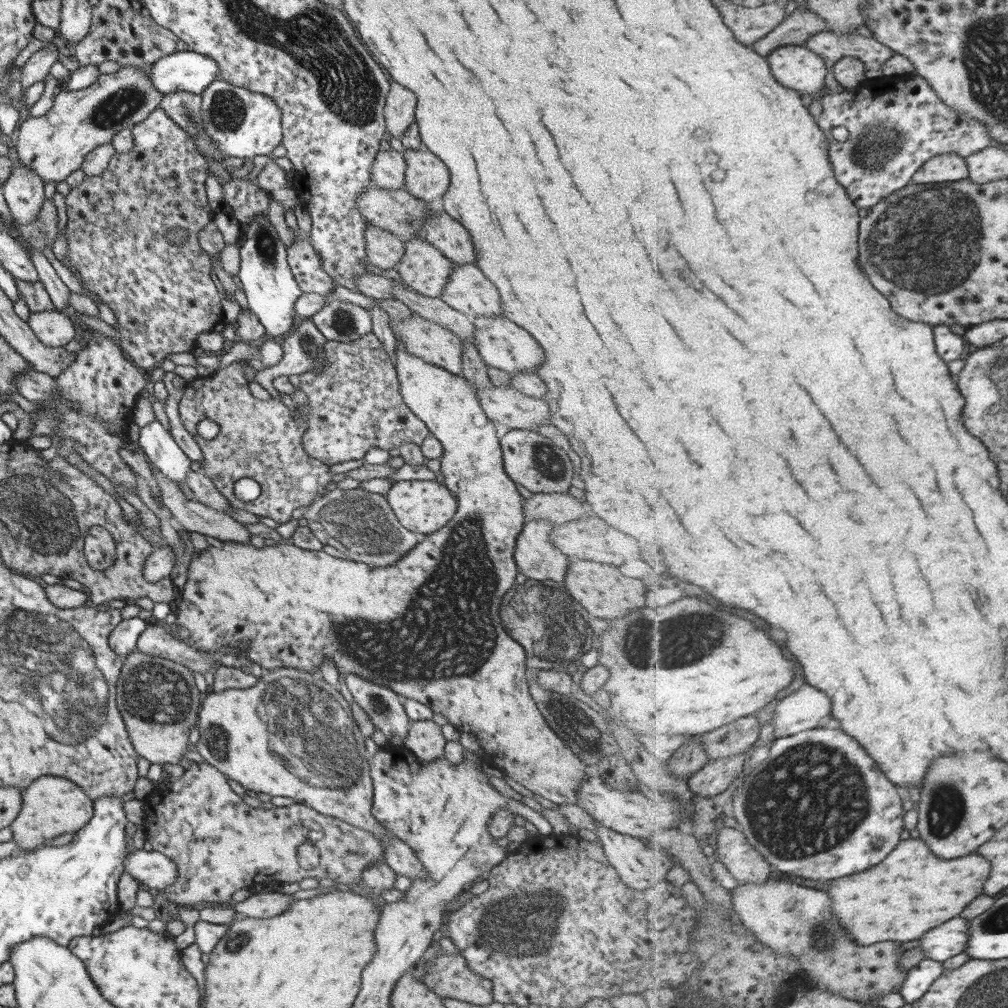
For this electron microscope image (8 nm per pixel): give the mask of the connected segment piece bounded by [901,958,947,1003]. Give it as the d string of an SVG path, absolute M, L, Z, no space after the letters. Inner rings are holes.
M925 959L909 969L901 995L909 1003L915 1003L925 996L935 982L944 975L946 966L933 959Z

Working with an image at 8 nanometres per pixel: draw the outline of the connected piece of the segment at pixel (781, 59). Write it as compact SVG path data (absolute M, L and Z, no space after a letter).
M787 45L775 49L768 57L770 67L774 77L787 88L792 88L800 94L809 94L814 98L819 90L825 90L825 78L831 68L826 64L825 59L821 58L816 52L804 45Z

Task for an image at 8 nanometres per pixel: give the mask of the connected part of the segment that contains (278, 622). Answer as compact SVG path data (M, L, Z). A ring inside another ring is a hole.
M398 343L395 349L395 364L393 366L399 384L399 395L401 395L403 403L429 429L431 436L441 443L441 468L439 469L442 475L441 483L456 500L456 511L450 520L439 530L426 535L410 551L407 551L401 559L384 567L370 567L368 564L359 561L329 556L322 550L303 550L292 544L264 545L262 549L255 548L251 543L225 540L225 543L219 549L209 546L205 551L201 551L199 555L192 555L189 566L183 570L187 573L187 580L181 590L181 600L176 606L174 625L177 628L187 629L189 636L185 642L198 651L211 652L219 646L227 644L235 647L236 642L245 638L249 640L249 645L247 645L246 651L239 651L239 657L244 662L251 660L258 663L260 668L268 670L284 666L285 668L301 669L309 673L319 669L323 657L330 658L335 663L338 672L342 672L344 675L347 673L354 674L373 684L390 688L398 696L401 695L404 699L416 700L428 706L433 713L444 716L447 722L459 732L467 732L476 739L483 761L499 768L504 776L518 782L529 793L543 797L556 805L574 804L576 794L574 790L578 790L578 786L592 769L573 754L573 751L547 726L545 719L540 715L528 691L528 676L524 671L525 653L523 652L523 646L515 642L504 631L501 622L499 622L499 616L497 616L501 596L505 594L505 590L512 587L515 576L517 576L518 568L513 560L513 551L517 535L525 522L522 511L524 499L517 493L515 483L507 477L502 468L502 453L498 438L495 435L495 427L481 410L479 402L475 398L475 390L465 377L450 374L437 366L433 366L433 364L427 364L427 362L411 356L411 354L405 354L403 344Z

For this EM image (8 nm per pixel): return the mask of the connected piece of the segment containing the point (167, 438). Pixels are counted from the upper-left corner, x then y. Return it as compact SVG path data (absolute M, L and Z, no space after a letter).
M159 421L140 427L136 443L149 463L163 473L163 477L177 485L186 484L191 461L181 452L170 433L161 427Z

